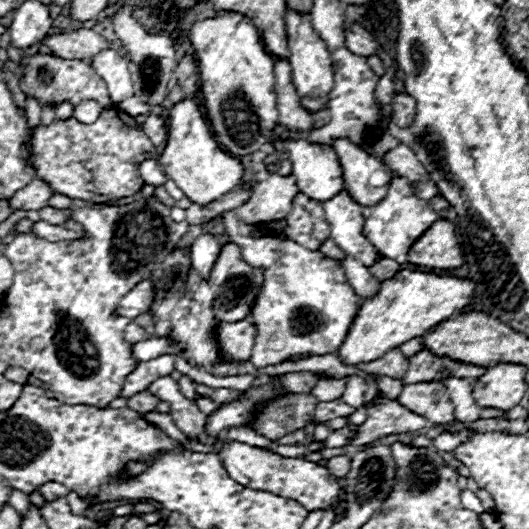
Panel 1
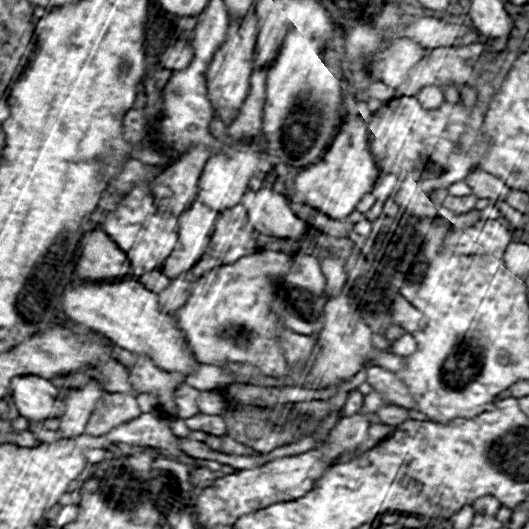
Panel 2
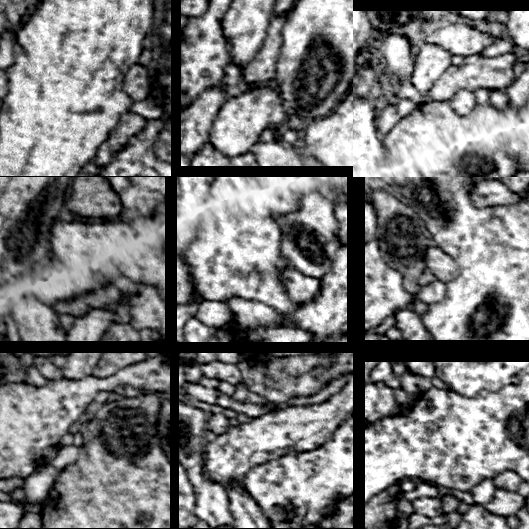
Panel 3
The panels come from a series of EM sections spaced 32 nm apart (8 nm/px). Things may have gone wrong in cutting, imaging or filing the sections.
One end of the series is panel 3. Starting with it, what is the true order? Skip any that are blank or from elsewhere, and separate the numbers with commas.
3, 2, 1

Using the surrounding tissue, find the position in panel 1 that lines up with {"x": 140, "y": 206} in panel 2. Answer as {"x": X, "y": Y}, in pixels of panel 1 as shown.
{"x": 399, "y": 193}

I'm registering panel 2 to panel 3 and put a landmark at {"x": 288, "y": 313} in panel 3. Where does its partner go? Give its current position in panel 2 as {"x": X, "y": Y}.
{"x": 278, "y": 372}

